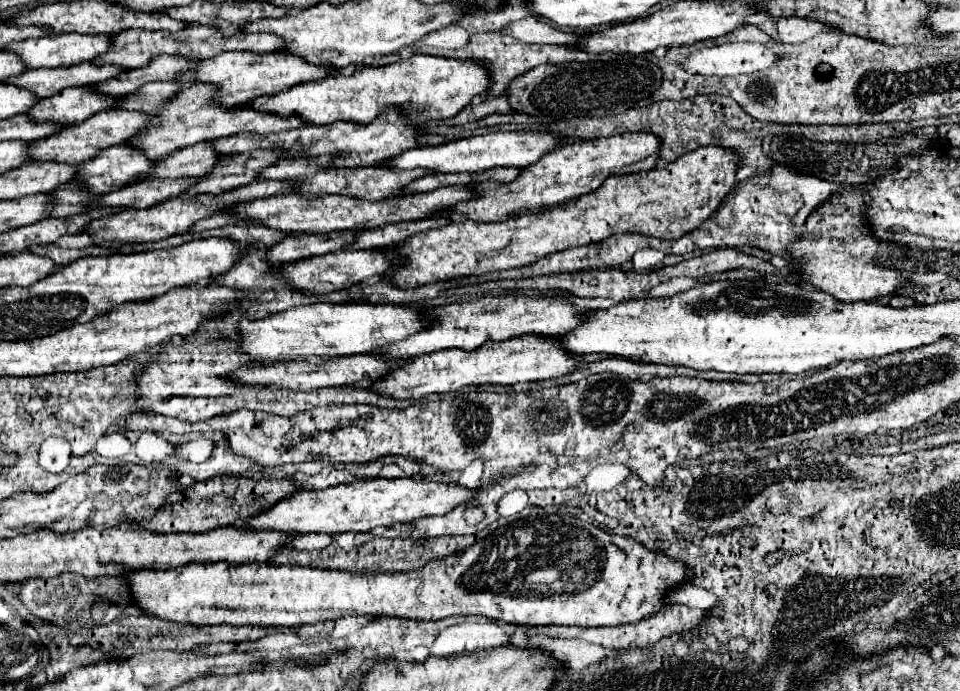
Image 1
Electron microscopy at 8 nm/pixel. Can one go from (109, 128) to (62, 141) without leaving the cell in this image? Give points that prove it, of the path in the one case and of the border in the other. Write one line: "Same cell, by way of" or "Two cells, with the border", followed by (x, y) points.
Same cell, by way of (105, 124), (76, 131)

